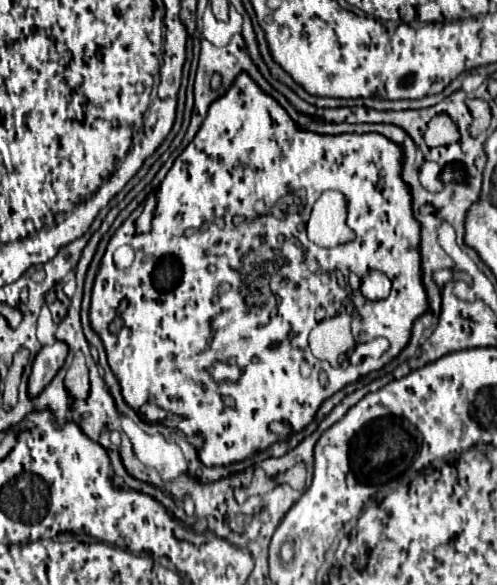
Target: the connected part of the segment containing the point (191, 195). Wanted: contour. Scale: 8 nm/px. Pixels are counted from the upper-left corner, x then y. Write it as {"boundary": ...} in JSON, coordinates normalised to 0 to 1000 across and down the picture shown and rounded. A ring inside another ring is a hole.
{"boundary":[[[483,126],[467,150],[423,181],[398,229],[354,270],[342,294],[318,318],[314,332],[322,332],[322,366],[310,359],[306,393],[294,400],[274,400],[274,376],[288,359],[288,352],[280,352],[221,407],[197,472],[189,479],[181,550],[209,585],[217,622],[225,626],[225,636],[245,660],[249,684],[270,701],[310,687],[318,697],[338,704],[338,715],[326,725],[350,728],[370,742],[410,738],[414,756],[398,769],[398,783],[414,797],[455,797],[495,786],[511,773],[539,766],[559,752],[559,745],[569,750],[586,744],[588,735],[604,738],[628,721],[636,701],[656,680],[688,667],[696,656],[720,650],[724,643],[767,631],[781,615],[801,609],[801,602],[821,588],[833,547],[861,530],[861,509],[845,482],[845,383],[829,366],[829,338],[821,318],[805,304],[805,284],[809,253],[769,229],[644,232],[632,226],[600,222],[575,188],[547,164],[531,161],[515,140],[499,133],[499,126]],[[503,297],[515,297],[515,304],[523,304],[523,318],[547,332],[547,352],[559,349],[579,328],[608,325],[612,345],[604,359],[579,362],[569,356],[575,373],[567,376],[543,362],[507,366],[511,359],[491,359],[491,376],[479,386],[459,379],[483,369],[483,345],[491,345],[491,338],[475,338],[475,304],[503,304]],[[656,325],[680,325],[700,335],[700,383],[708,390],[716,383],[716,410],[664,427],[638,421],[616,403],[616,379],[632,338]],[[354,366],[362,366],[362,379],[394,379],[394,373],[402,373],[406,383],[354,386]],[[419,373],[427,373],[427,379],[451,379],[451,386],[410,383]],[[245,417],[262,417],[274,431],[274,441],[262,458],[245,462],[241,489],[241,462],[229,455],[225,438]],[[515,439],[519,448],[527,441],[523,458],[511,455]],[[624,444],[640,448],[636,465],[624,465]],[[362,455],[378,462],[378,482],[370,482]],[[680,462],[692,472],[704,465],[732,472],[740,462],[769,462],[785,479],[801,479],[797,503],[785,499],[781,513],[748,520],[728,509],[712,509],[720,540],[720,547],[712,547],[712,571],[728,574],[728,581],[744,581],[744,574],[757,571],[785,585],[785,595],[765,612],[736,609],[720,622],[708,622],[702,607],[704,622],[664,626],[660,619],[636,615],[620,595],[620,571],[636,550],[632,530],[652,523],[660,537],[684,537],[692,526],[692,509],[676,509],[684,499],[676,475]],[[447,482],[465,485],[465,494],[443,501],[439,492]],[[245,520],[249,530],[237,533]],[[419,523],[443,523],[443,530],[435,530],[435,537],[419,537]],[[237,544],[245,544],[245,557],[233,568],[233,561],[221,561],[221,554],[229,554]]]}

